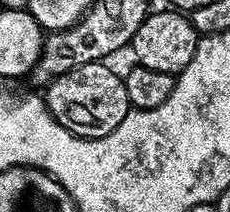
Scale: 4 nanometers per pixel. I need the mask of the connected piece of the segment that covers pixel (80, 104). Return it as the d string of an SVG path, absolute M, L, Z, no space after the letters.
M101 61L85 63L65 75L61 75L46 86L45 100L47 110L51 112L53 119L57 119L57 123L61 123L61 127L65 127L73 135L85 137L89 141L104 137L109 135L109 131L113 131L117 127L117 123L121 123L121 119L125 119L127 113L131 112L132 107L129 103L129 95L125 95L123 77L120 74L115 74L109 66L110 64Z

